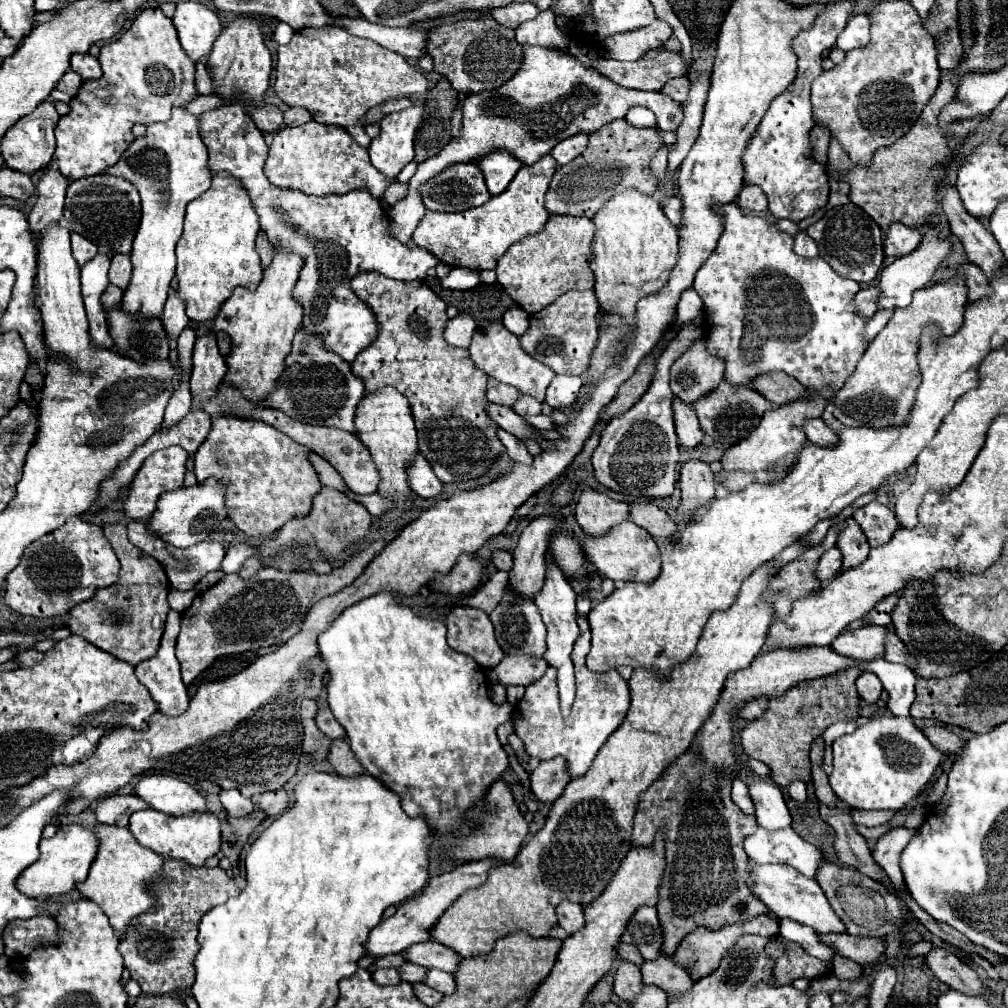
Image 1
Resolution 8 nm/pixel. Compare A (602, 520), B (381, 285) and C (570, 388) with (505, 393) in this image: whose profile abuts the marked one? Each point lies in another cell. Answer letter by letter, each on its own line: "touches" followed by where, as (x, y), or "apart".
A: apart
B: touches (486, 390)
C: apart

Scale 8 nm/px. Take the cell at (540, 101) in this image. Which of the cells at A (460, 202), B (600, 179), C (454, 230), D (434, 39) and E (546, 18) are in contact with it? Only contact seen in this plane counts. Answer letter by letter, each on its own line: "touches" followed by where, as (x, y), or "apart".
A: touches (435, 175)
B: touches (605, 124)
C: touches (417, 224)
D: touches (506, 81)
E: touches (545, 46)

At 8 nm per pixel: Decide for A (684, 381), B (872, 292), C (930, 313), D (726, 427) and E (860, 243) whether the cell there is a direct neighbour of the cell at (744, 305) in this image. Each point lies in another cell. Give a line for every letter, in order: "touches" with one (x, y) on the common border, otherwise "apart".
A: touches (714, 355)
B: touches (856, 305)
C: touches (853, 370)
D: touches (735, 385)
E: touches (838, 272)

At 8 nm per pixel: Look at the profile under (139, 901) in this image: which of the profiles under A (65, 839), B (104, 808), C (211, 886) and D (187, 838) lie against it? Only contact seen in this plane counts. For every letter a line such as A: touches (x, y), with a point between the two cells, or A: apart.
A: touches (93, 858)
B: touches (112, 825)
C: touches (150, 894)
D: touches (144, 845)

